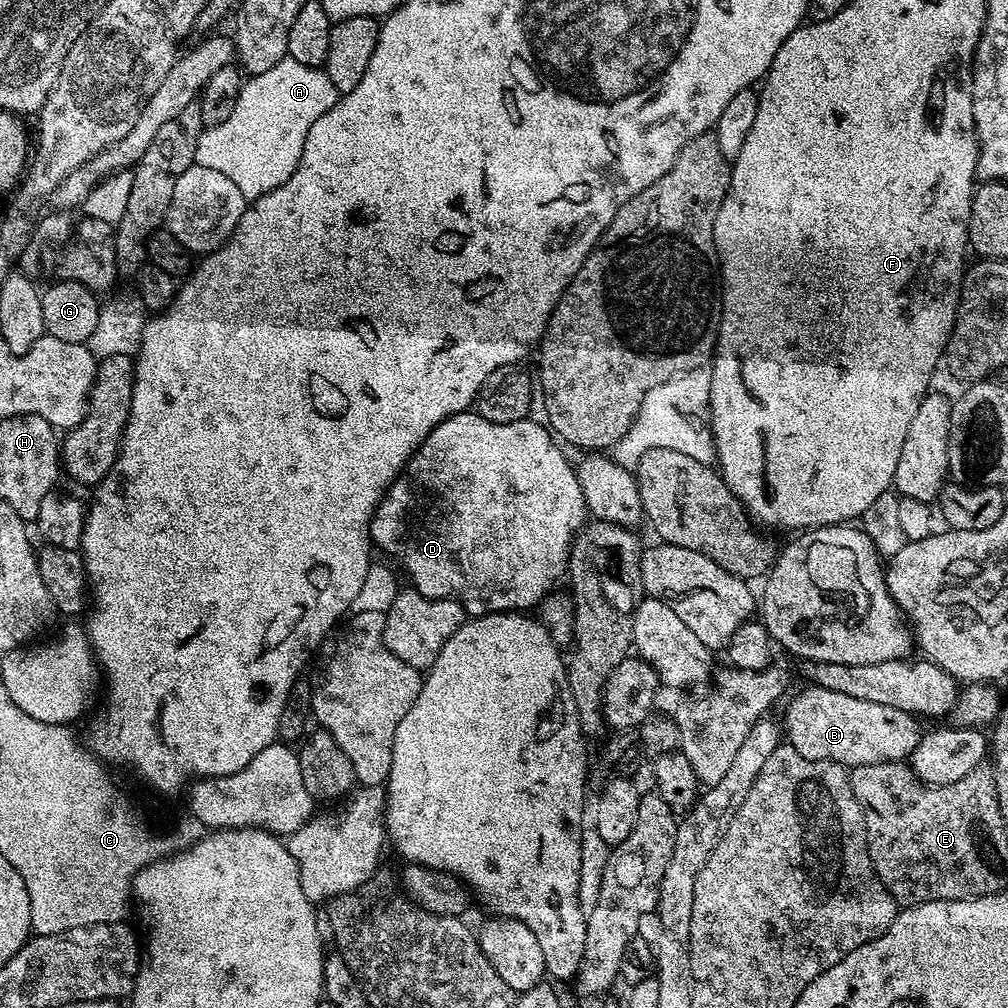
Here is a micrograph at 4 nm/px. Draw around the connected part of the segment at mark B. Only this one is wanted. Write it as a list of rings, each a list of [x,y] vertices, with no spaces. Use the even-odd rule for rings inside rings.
[[[808,686],[805,692],[800,692],[788,704],[788,709],[784,712],[784,724],[782,723],[782,732],[786,737],[787,743],[798,754],[802,754],[802,758],[807,760],[827,760],[830,764],[843,766],[848,764],[849,769],[857,768],[858,766],[870,766],[871,764],[894,764],[897,762],[904,762],[911,757],[912,751],[918,746],[922,735],[922,728],[916,724],[917,721],[911,715],[905,712],[899,712],[890,707],[878,706],[876,702],[858,702],[858,698],[846,698],[846,694],[838,694],[834,690],[826,690],[825,688],[818,688],[815,686]]]

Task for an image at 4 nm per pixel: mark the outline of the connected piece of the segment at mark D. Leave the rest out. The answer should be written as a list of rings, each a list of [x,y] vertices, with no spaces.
[[[474,410],[457,412],[436,427],[436,436],[427,436],[420,443],[420,449],[408,460],[406,471],[388,485],[380,503],[376,505],[375,512],[372,513],[372,520],[368,523],[368,535],[375,547],[377,544],[386,555],[393,556],[400,563],[400,568],[408,575],[409,582],[413,584],[409,585],[416,595],[425,596],[427,600],[454,600],[469,617],[475,618],[485,614],[535,609],[540,601],[553,591],[552,583],[559,572],[561,575],[565,571],[574,543],[572,535],[580,524],[582,497],[575,471],[571,467],[568,469],[563,454],[556,449],[557,441],[550,435],[549,429],[543,423],[540,424],[535,424],[532,418],[515,420],[509,424],[495,424],[486,422]]]

